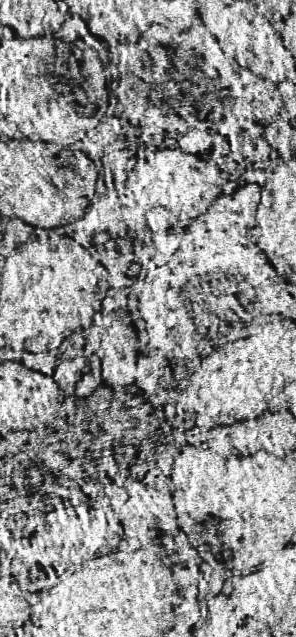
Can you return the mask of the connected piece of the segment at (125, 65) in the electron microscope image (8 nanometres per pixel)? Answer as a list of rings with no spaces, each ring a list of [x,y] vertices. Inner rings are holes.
[[[196,20],[182,32],[170,32],[160,24],[150,24],[146,34],[138,42],[116,42],[110,46],[110,54],[118,74],[118,78],[112,82],[112,88],[118,102],[122,104],[122,114],[132,126],[154,124],[162,132],[188,132],[194,128],[208,128],[228,140],[232,152],[248,154],[254,146],[254,140],[260,136],[262,126],[278,116],[280,98],[276,84],[238,66],[228,54],[224,54],[214,34],[200,20]]]

